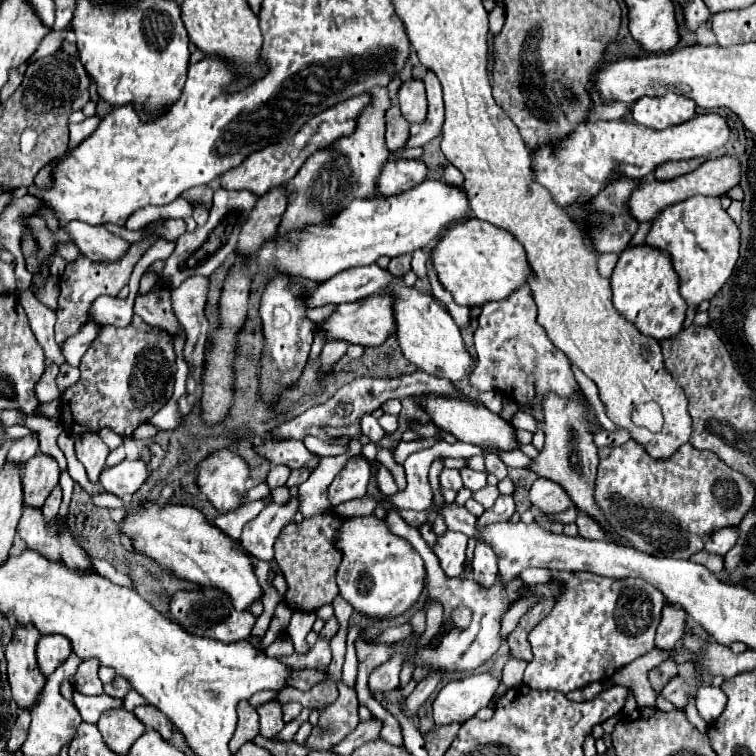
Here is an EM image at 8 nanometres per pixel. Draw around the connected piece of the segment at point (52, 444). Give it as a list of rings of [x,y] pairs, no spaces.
[[[23,416],[23,418],[25,418],[25,426],[39,434],[39,450],[43,454],[55,458],[59,464],[59,472],[65,472],[67,460],[65,460],[65,454],[61,452],[61,448],[57,446],[57,436],[63,432],[61,424],[57,420],[49,420],[45,416]]]

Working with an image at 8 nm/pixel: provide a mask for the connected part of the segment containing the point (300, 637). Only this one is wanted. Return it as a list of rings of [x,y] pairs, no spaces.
[[[293,612],[287,632],[289,632],[289,638],[293,640],[293,648],[297,654],[305,654],[311,648],[305,636],[311,632],[315,618],[317,618],[315,612]]]

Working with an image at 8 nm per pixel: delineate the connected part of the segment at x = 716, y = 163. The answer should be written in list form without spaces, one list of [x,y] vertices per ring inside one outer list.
[[[719,156],[715,160],[705,160],[697,170],[685,174],[685,176],[679,176],[679,178],[673,178],[673,180],[655,180],[651,178],[649,182],[643,180],[641,186],[637,186],[633,190],[633,196],[631,202],[629,202],[629,208],[631,208],[631,214],[633,218],[637,218],[639,222],[649,222],[651,218],[655,218],[663,208],[671,206],[671,204],[677,204],[677,202],[683,202],[695,194],[703,194],[703,196],[723,196],[729,188],[737,186],[739,184],[739,162],[731,156]]]

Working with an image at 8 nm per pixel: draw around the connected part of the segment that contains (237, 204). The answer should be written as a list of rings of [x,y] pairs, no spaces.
[[[219,188],[215,192],[207,224],[201,228],[195,228],[193,232],[183,232],[175,242],[173,254],[165,262],[163,278],[169,278],[171,288],[177,288],[179,284],[183,284],[183,280],[187,280],[191,276],[211,276],[223,264],[223,260],[231,252],[235,252],[241,226],[245,224],[255,202],[257,202],[257,196],[247,190],[235,192],[235,190]]]

